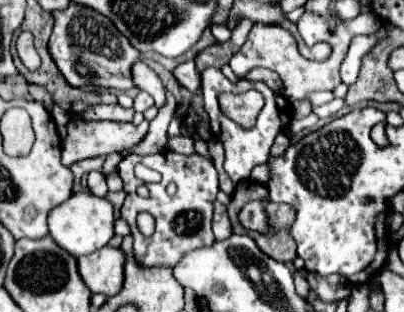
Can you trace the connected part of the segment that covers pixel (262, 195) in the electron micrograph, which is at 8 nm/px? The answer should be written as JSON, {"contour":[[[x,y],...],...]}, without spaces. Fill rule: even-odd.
{"contour":[[[244,179],[244,183],[236,185],[234,193],[232,193],[232,201],[228,203],[228,217],[230,217],[230,223],[232,223],[232,229],[234,233],[240,233],[240,223],[238,223],[238,211],[242,209],[244,203],[252,201],[252,199],[266,199],[268,197],[268,187],[262,185],[262,183],[256,183],[252,179]]]}

